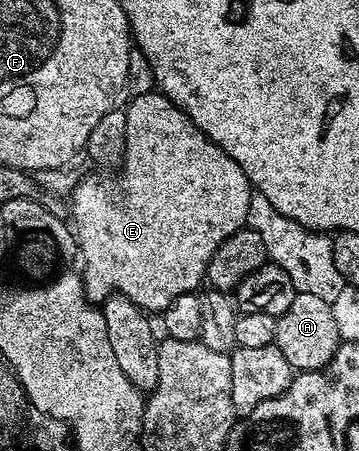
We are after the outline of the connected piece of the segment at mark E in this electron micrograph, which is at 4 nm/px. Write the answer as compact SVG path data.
M152 90L144 96L132 97L128 104L130 105L127 105L125 110L125 149L123 160L118 167L120 175L96 176L96 173L89 173L85 176L70 196L70 223L74 228L79 258L84 258L84 271L82 270L84 291L93 304L103 304L108 296L119 293L125 295L130 301L137 303L140 310L145 313L153 313L152 311L163 313L179 295L195 292L197 290L196 286L205 282L208 266L218 249L218 245L222 245L222 241L226 241L236 231L245 230L248 222L248 210L250 209L250 197L254 194L254 188L248 182L246 173L242 173L240 166L223 149L214 145L214 141L207 139L196 128L194 121L190 121L190 117L186 117L186 113L175 107L165 95Z

